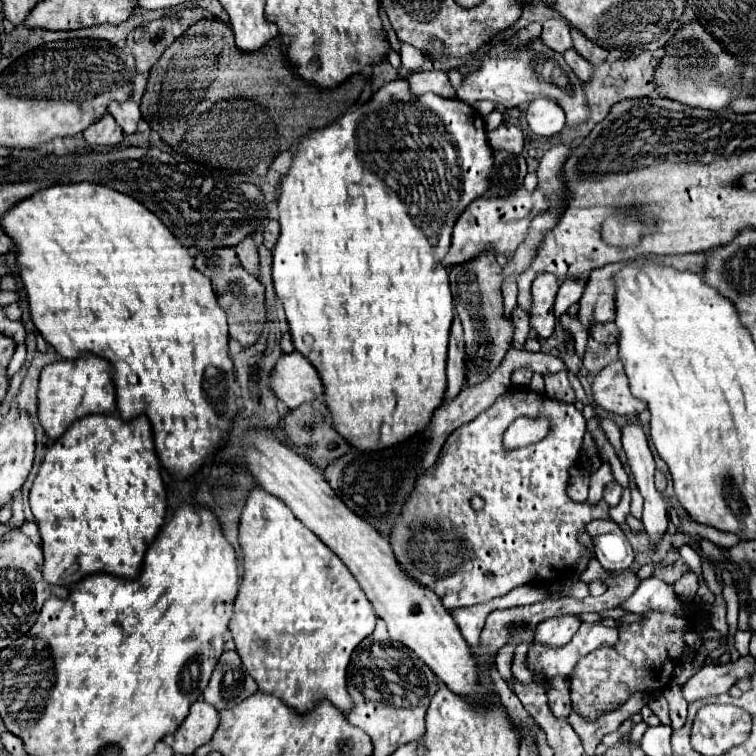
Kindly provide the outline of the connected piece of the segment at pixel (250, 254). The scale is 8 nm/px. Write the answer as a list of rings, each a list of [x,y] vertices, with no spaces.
[[[247,237],[245,241],[241,241],[241,245],[235,247],[241,265],[251,273],[251,275],[259,275],[259,251],[257,251],[257,243],[253,245],[253,239]]]

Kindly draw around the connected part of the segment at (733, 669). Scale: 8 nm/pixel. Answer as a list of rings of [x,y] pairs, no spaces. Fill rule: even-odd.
[[[739,657],[733,663],[727,665],[713,665],[705,663],[685,685],[683,685],[683,697],[687,703],[699,701],[701,697],[727,693],[731,685],[735,685],[741,679],[751,679],[753,675],[755,657]]]

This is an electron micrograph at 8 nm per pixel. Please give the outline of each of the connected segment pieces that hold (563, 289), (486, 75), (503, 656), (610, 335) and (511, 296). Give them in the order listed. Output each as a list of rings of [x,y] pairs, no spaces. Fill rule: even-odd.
[[[567,279],[559,287],[559,293],[557,293],[557,299],[555,299],[555,317],[557,317],[557,321],[569,309],[569,305],[573,305],[573,303],[577,303],[581,299],[583,287],[585,287],[585,283],[577,283],[573,279]]]
[[[511,31],[499,33],[485,47],[481,47],[475,55],[471,55],[473,59],[481,59],[483,63],[475,73],[463,75],[463,85],[457,89],[457,97],[465,103],[489,99],[493,103],[501,103],[507,109],[535,101],[537,97],[545,97],[545,99],[557,101],[557,105],[561,105],[561,109],[567,115],[567,127],[579,127],[583,121],[587,121],[589,105],[585,101],[583,83],[575,77],[571,67],[565,63],[563,55],[551,51],[547,45],[543,45],[541,39],[529,43],[515,55],[509,55],[503,49],[503,43],[509,37],[513,37]]]
[[[505,645],[505,649],[499,649],[499,651],[497,651],[497,657],[495,657],[495,661],[497,661],[497,669],[499,669],[501,677],[507,681],[507,685],[511,685],[509,677],[511,677],[511,663],[513,663],[513,655],[515,655],[515,647]]]
[[[609,321],[605,325],[591,325],[589,333],[595,341],[604,344],[617,343],[619,337],[619,330],[613,329],[613,321]]]
[[[509,279],[503,284],[502,294],[504,298],[505,313],[507,313],[507,318],[511,319],[511,313],[517,306],[518,287],[515,279]]]

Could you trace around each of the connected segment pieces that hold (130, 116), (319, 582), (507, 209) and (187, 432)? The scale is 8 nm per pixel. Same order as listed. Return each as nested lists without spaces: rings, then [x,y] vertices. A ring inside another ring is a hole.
[[[113,101],[109,105],[109,113],[115,117],[115,121],[121,125],[121,129],[125,133],[137,131],[137,123],[141,119],[141,113],[139,113],[139,105],[135,101],[125,101],[125,103]]]
[[[261,487],[249,493],[239,525],[239,545],[243,551],[243,577],[229,629],[243,667],[257,681],[259,691],[275,695],[297,713],[309,713],[321,699],[349,713],[349,709],[353,709],[353,699],[347,693],[347,665],[353,649],[373,633],[377,621],[359,583],[343,561],[309,531],[281,499],[269,495]]]
[[[519,187],[509,197],[479,197],[457,219],[457,225],[453,227],[453,237],[451,237],[451,249],[449,249],[449,255],[445,257],[443,265],[445,267],[459,265],[459,263],[471,261],[473,257],[477,257],[485,251],[505,255],[507,259],[513,257],[517,247],[529,235],[531,219],[537,213],[543,213],[547,209],[549,209],[549,199],[539,189],[529,193],[525,187]]]
[[[95,183],[55,185],[55,187],[47,187],[43,191],[37,191],[29,199],[19,201],[11,211],[5,213],[1,227],[17,245],[19,275],[21,275],[25,289],[27,289],[31,319],[33,319],[37,331],[67,361],[77,359],[85,353],[91,353],[95,357],[109,361],[109,365],[113,369],[115,395],[117,395],[121,419],[131,421],[133,417],[139,417],[139,415],[149,417],[151,427],[153,427],[157,455],[169,473],[173,473],[179,481],[183,481],[183,479],[191,477],[197,469],[201,469],[205,459],[211,453],[223,449],[229,443],[227,433],[235,425],[235,417],[239,413],[239,407],[237,407],[237,393],[235,393],[235,389],[237,389],[235,369],[233,369],[233,361],[229,357],[229,327],[227,327],[225,311],[217,303],[217,297],[211,289],[211,281],[193,267],[193,257],[189,255],[189,251],[173,237],[173,233],[149,209],[145,209],[133,197],[117,193],[117,191],[103,187],[103,185],[95,185]]]

